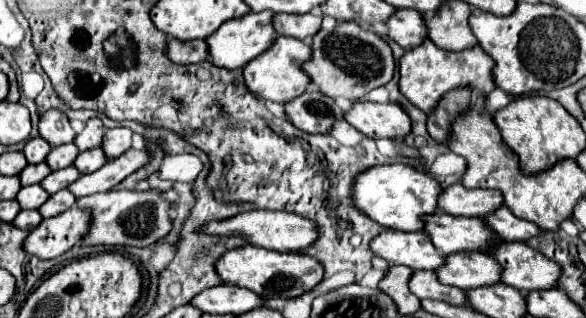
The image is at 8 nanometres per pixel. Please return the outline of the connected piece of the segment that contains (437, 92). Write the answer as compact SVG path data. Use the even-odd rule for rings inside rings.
M425 40L421 46L403 54L403 58L399 60L399 74L401 94L427 114L433 112L441 98L453 88L473 88L483 92L485 96L489 96L497 88L497 84L493 84L493 58L485 56L479 46L461 52L447 52L437 48L431 40Z

